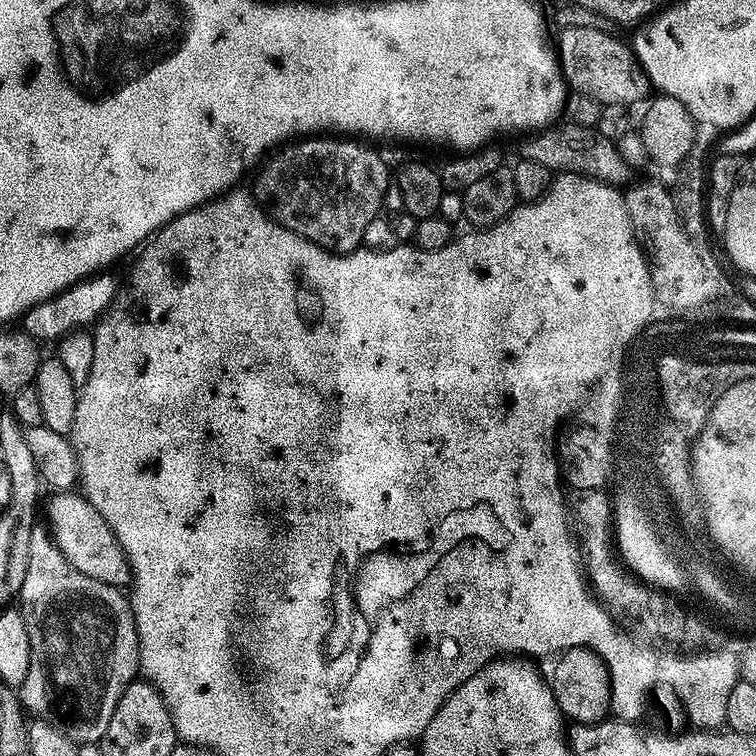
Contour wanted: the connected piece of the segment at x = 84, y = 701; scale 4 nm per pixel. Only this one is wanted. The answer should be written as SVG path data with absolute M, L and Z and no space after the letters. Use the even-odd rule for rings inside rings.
M36 526L30 534L29 565L26 568L25 580L22 582L18 595L19 602L18 610L24 616L26 634L30 640L30 668L18 689L20 703L29 713L32 711L36 715L33 717L56 728L66 738L72 740L73 744L77 746L81 744L99 745L100 739L106 734L106 726L110 726L110 714L114 714L114 706L118 706L118 698L122 698L126 686L137 679L140 670L140 639L134 626L134 614L129 597L112 584L98 582L98 578L86 578L86 574L82 574L82 570L74 570L74 566L70 566L70 562L66 562L66 558L58 550L52 537L48 535L47 527Z

